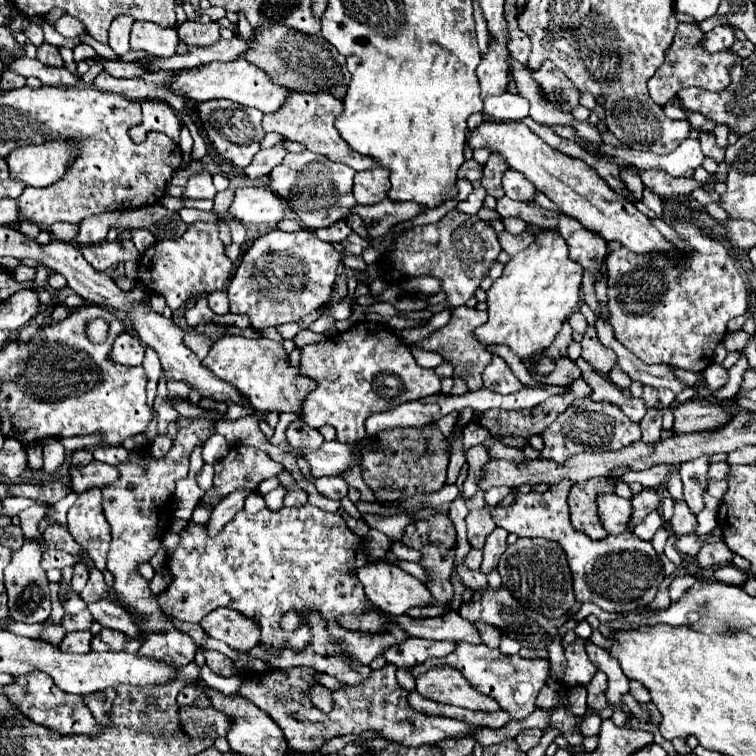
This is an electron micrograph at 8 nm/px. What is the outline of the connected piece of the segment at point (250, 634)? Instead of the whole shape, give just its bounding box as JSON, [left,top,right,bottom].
[200,607,260,651]

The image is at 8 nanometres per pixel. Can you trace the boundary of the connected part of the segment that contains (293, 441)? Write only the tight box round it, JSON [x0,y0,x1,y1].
[286,421,324,451]

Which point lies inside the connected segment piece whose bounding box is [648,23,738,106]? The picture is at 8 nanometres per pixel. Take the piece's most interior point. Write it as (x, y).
(686, 65)

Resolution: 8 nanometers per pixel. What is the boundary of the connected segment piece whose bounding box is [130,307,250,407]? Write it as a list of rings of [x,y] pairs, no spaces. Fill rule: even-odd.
[[[136,307],[138,311],[134,311],[130,315],[130,321],[134,325],[134,329],[138,331],[138,337],[144,345],[150,345],[156,349],[158,357],[160,357],[160,363],[162,363],[162,369],[164,369],[164,375],[168,379],[176,379],[176,381],[182,381],[186,383],[190,389],[196,389],[198,393],[202,393],[202,397],[208,397],[208,399],[214,399],[214,401],[222,401],[226,405],[244,405],[244,407],[250,407],[248,403],[248,397],[242,395],[240,391],[236,391],[236,387],[232,387],[230,383],[218,379],[216,375],[212,375],[212,371],[208,371],[200,359],[184,345],[184,329],[174,325],[170,319],[166,319],[164,315],[158,315],[158,313],[146,313],[142,307]]]

